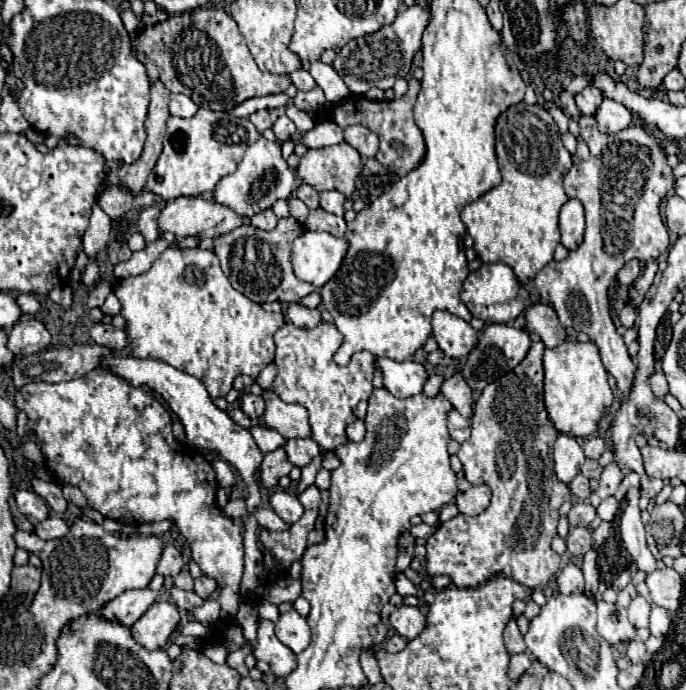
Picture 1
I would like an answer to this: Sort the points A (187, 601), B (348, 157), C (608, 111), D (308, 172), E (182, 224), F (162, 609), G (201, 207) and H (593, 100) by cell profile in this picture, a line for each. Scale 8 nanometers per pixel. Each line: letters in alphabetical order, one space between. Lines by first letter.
A
B D
C
E G
F
H

